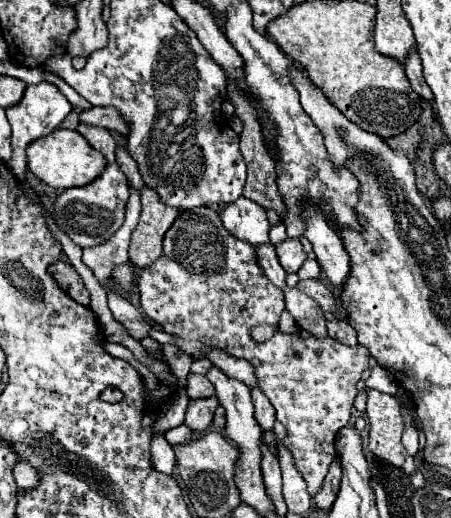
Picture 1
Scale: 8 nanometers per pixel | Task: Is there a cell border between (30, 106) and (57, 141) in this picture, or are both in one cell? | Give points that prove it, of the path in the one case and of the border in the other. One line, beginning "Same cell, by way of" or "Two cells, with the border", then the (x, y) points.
Two cells, with the border (27, 169), (28, 146), (32, 144), (32, 142), (38, 140), (38, 138), (49, 136), (49, 133), (55, 132), (59, 127), (61, 127)

